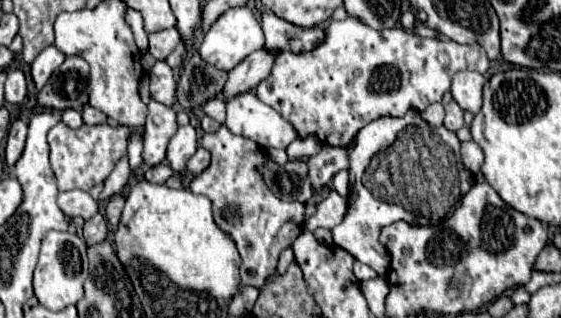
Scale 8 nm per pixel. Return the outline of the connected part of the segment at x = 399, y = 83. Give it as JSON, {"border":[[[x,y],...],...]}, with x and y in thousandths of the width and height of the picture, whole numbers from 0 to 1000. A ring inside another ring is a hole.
{"border":[[[619,50],[608,69],[586,63],[579,88],[579,126],[554,164],[501,164],[490,182],[483,233],[462,258],[458,308],[490,340],[526,403],[529,434],[561,428],[572,453],[615,465],[626,453],[636,415],[668,371],[715,371],[725,358],[725,346],[754,352],[761,333],[786,321],[790,296],[804,277],[807,233],[818,220],[854,220],[865,233],[872,220],[872,182],[865,157],[854,138],[825,145],[790,119],[750,119],[747,107],[718,88],[665,94],[643,75],[643,63]]]}

